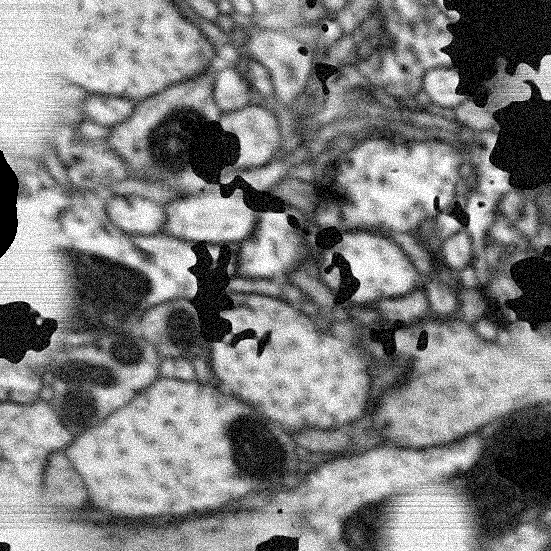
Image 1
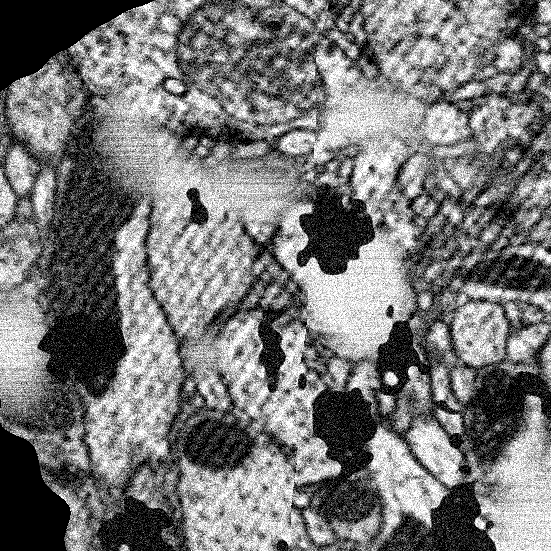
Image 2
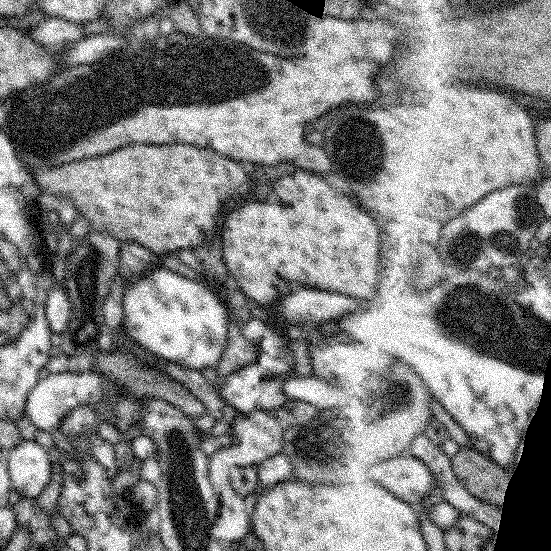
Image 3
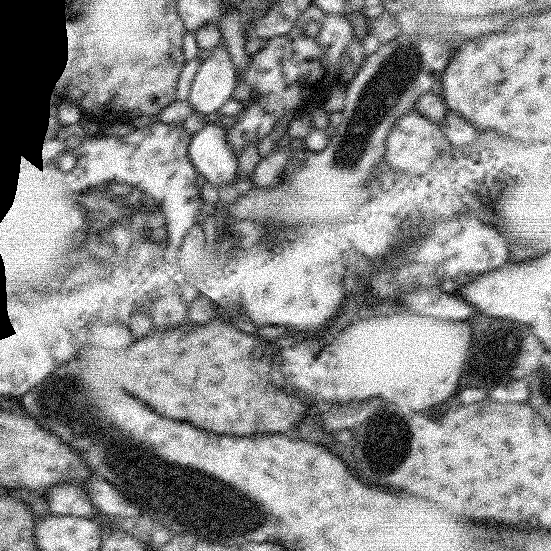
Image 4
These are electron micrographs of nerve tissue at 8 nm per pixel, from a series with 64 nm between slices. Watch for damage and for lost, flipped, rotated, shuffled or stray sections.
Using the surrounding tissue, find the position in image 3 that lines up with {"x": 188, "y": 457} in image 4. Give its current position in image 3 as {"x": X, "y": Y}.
{"x": 168, "y": 111}

